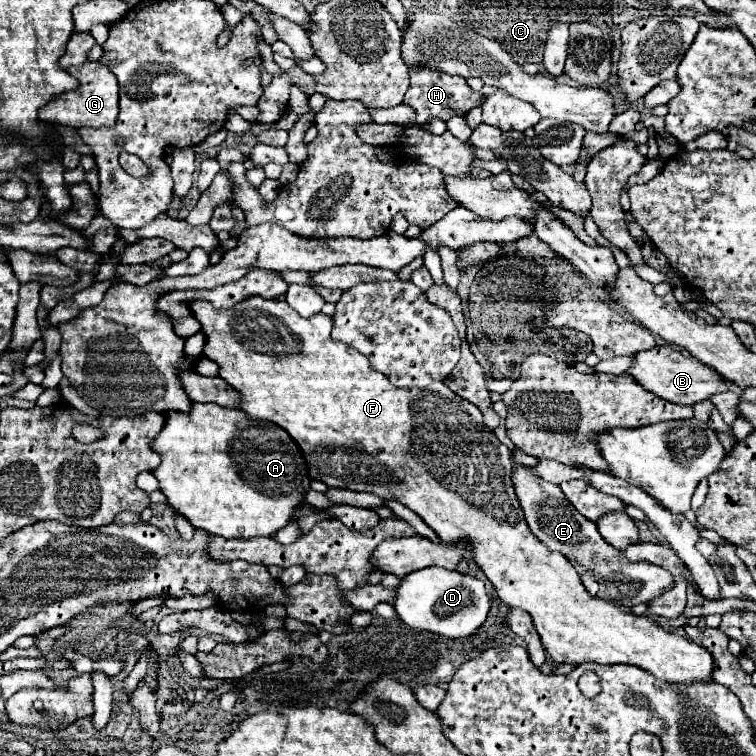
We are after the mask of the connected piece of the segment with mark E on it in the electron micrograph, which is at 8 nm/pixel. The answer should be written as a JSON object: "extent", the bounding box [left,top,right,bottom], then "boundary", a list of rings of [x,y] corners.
{"extent":[512,468,674,608],"boundary":[[[514,468],[512,480],[516,486],[516,496],[520,500],[520,506],[524,510],[524,518],[532,534],[548,550],[562,552],[570,562],[582,566],[586,572],[592,572],[596,578],[602,578],[610,600],[620,602],[626,608],[632,608],[636,604],[658,598],[660,594],[672,588],[674,578],[664,568],[648,562],[630,562],[624,558],[620,550],[608,546],[608,542],[604,542],[604,538],[600,536],[598,526],[594,522],[588,522],[588,518],[578,514],[576,508],[568,504],[558,484],[546,482],[526,468]]]}

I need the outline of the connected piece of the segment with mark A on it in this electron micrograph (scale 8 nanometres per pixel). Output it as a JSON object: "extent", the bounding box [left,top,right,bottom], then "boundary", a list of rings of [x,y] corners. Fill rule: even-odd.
{"extent":[152,404,310,538],"boundary":[[[192,404],[192,410],[188,414],[168,412],[166,414],[166,424],[164,424],[162,432],[154,438],[152,448],[162,456],[162,464],[154,470],[154,476],[158,478],[160,490],[166,494],[168,504],[176,512],[186,516],[194,528],[202,528],[212,536],[222,536],[222,538],[262,538],[262,536],[266,536],[266,538],[272,538],[280,528],[284,528],[294,518],[298,506],[304,502],[304,496],[310,490],[308,464],[306,464],[298,444],[290,438],[290,434],[286,430],[282,430],[280,426],[272,424],[272,422],[250,418],[242,410],[230,410],[230,408],[222,408],[222,406],[216,406],[216,404]]]}

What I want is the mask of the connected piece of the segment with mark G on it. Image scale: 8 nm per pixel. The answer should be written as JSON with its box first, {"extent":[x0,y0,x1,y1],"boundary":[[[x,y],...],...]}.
{"extent":[40,62,118,128],"boundary":[[[84,62],[82,66],[70,66],[68,72],[80,82],[80,86],[72,92],[60,94],[54,102],[40,110],[40,120],[50,124],[62,124],[72,128],[100,128],[100,126],[114,126],[118,116],[118,82],[116,76],[108,70],[108,66],[100,62]]]}

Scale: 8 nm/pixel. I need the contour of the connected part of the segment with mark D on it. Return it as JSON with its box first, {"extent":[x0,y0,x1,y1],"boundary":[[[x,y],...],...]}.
{"extent":[394,568,490,640],"boundary":[[[422,568],[402,578],[396,592],[394,608],[400,620],[412,630],[426,630],[442,638],[456,640],[472,636],[486,622],[490,596],[486,594],[484,582],[474,576],[446,568]]]}

